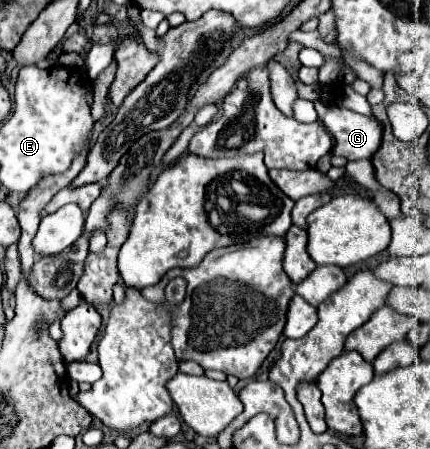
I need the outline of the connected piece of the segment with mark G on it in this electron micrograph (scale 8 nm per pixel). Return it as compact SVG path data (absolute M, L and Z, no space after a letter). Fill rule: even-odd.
M323 87L319 97L313 103L315 103L315 109L319 113L319 121L325 125L325 129L333 137L333 155L341 155L347 161L373 157L373 153L381 145L381 125L375 123L373 117L363 117L363 115L343 107L339 97L331 91L331 87Z

